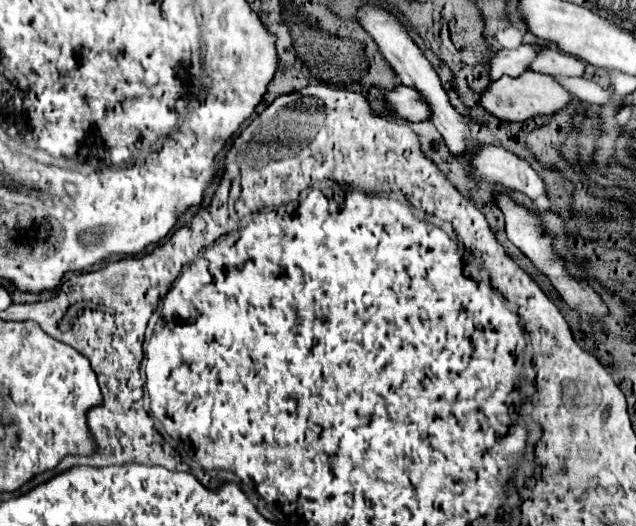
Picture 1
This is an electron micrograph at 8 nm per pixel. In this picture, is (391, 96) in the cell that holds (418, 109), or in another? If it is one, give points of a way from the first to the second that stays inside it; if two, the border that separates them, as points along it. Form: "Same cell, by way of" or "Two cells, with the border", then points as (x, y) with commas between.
Same cell, by way of (405, 101)

